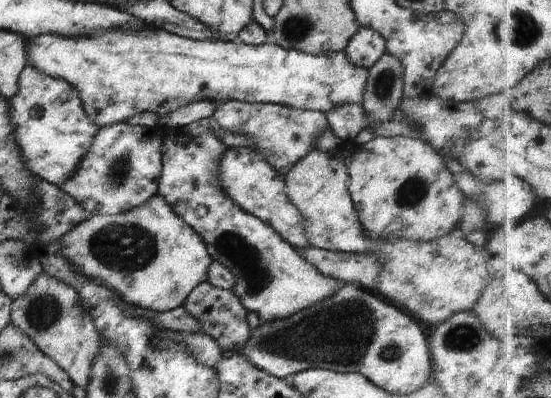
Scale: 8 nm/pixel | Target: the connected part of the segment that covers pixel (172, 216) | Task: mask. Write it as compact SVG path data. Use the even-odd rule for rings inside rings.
M158 193L130 211L122 211L116 215L93 215L90 219L74 225L62 236L60 245L60 253L82 275L115 291L126 304L158 312L182 306L190 292L200 283L207 281L208 267L213 261L200 235L182 217L176 215L174 208Z

